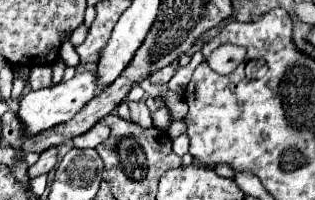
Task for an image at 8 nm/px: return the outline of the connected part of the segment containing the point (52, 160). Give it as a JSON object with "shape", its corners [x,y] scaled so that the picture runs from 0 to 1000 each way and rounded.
{"shape":[[[159,735],[159,745],[146,745],[146,755],[127,765],[127,795],[108,825],[95,825],[89,875],[108,895],[108,885],[121,885],[133,865],[152,865],[159,845],[171,845],[171,825],[178,825],[178,735]]]}

